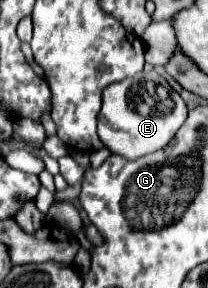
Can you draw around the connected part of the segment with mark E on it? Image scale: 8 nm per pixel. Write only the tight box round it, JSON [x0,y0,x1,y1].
[98,72,188,160]

